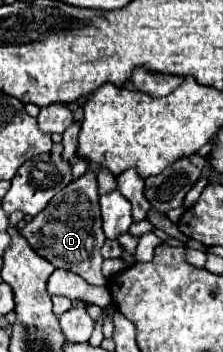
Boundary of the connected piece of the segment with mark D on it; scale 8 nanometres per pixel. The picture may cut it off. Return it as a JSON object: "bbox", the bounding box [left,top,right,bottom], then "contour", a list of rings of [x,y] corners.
{"bbox":[21,172,107,286],"contour":[[[87,172],[79,180],[71,182],[67,188],[57,192],[57,196],[47,204],[47,208],[33,218],[33,222],[21,228],[21,236],[33,246],[33,250],[49,260],[55,268],[71,270],[87,284],[103,286],[107,284],[105,276],[101,274],[101,246],[105,242],[105,234],[101,230],[101,212],[99,212],[99,194],[97,194],[97,180],[93,172]]]}

